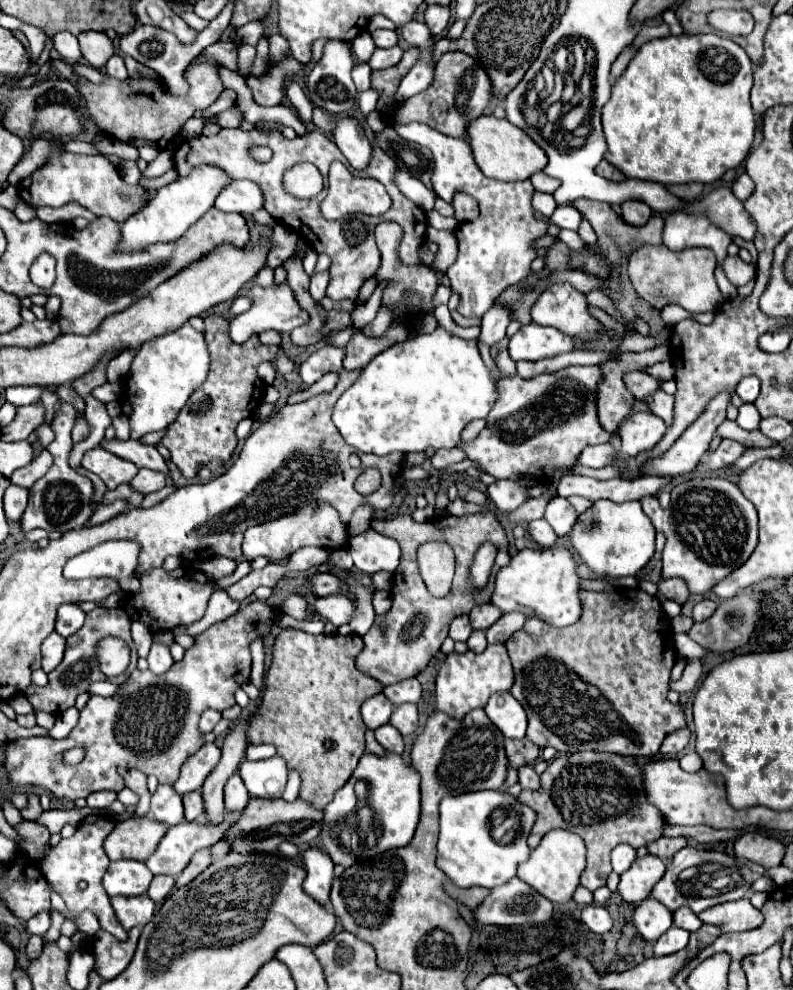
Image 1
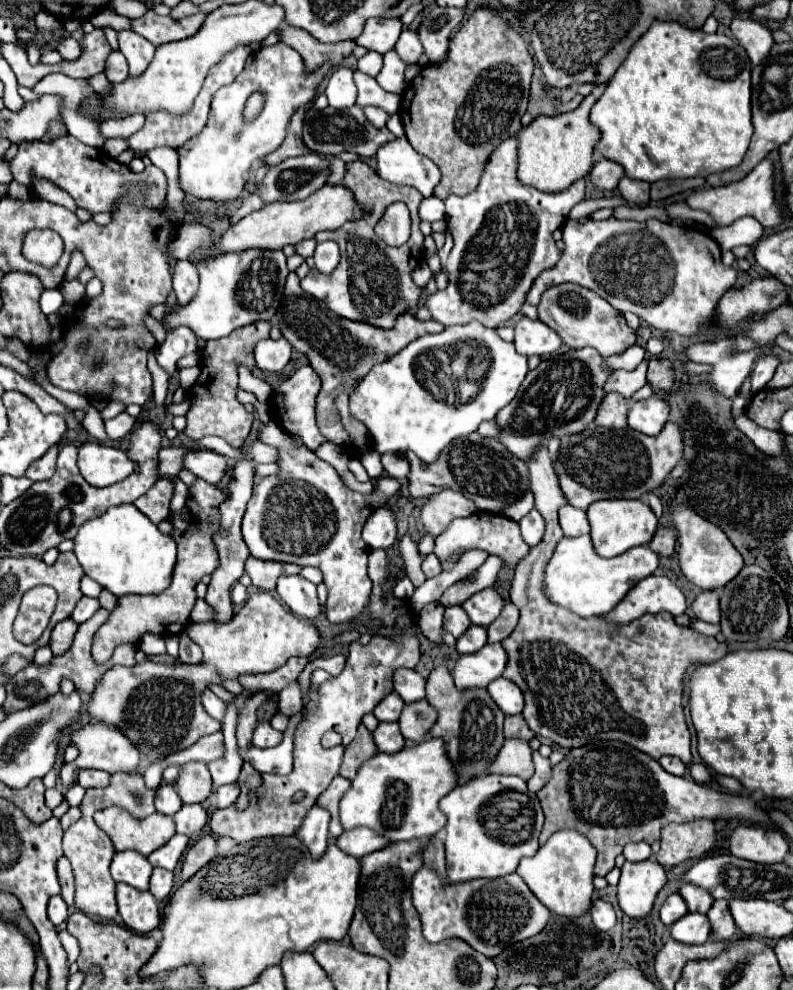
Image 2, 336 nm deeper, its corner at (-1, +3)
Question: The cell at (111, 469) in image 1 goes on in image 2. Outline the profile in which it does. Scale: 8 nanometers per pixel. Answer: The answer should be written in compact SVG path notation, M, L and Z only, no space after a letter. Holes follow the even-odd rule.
M101 442L81 444L77 464L91 486L111 486L133 472L133 462L123 450Z

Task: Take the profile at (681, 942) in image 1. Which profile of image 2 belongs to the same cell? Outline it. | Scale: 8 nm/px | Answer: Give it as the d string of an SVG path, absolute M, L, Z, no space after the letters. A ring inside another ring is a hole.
M685 914L671 926L671 938L683 944L705 944L709 932L711 926L705 914Z

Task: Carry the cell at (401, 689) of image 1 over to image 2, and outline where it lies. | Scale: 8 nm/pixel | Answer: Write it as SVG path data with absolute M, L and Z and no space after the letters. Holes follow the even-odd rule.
M397 670L393 676L393 690L403 698L405 704L425 698L425 678L415 670Z

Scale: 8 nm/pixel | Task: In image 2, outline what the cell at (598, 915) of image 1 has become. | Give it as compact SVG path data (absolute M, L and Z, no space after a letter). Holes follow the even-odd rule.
M595 900L593 902L593 906L591 906L591 918L593 918L595 928L599 928L603 932L611 930L615 926L615 910L605 900Z

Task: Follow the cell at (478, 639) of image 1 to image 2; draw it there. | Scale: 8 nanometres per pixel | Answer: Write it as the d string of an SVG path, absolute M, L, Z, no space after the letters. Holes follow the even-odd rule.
M471 626L459 640L457 640L457 652L459 654L473 654L481 650L487 642L487 630Z

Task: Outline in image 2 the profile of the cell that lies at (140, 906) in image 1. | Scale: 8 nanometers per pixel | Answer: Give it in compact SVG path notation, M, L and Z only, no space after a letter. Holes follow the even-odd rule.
M117 884L117 904L125 926L137 934L147 934L159 926L159 904L149 892Z

